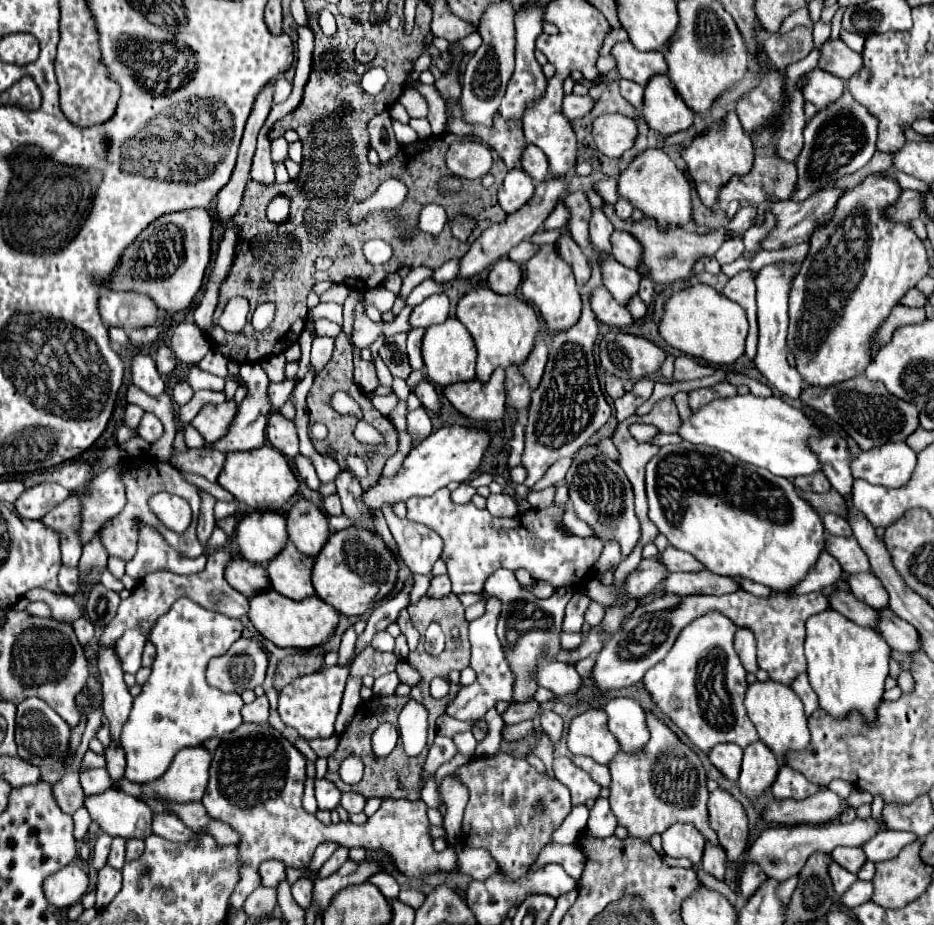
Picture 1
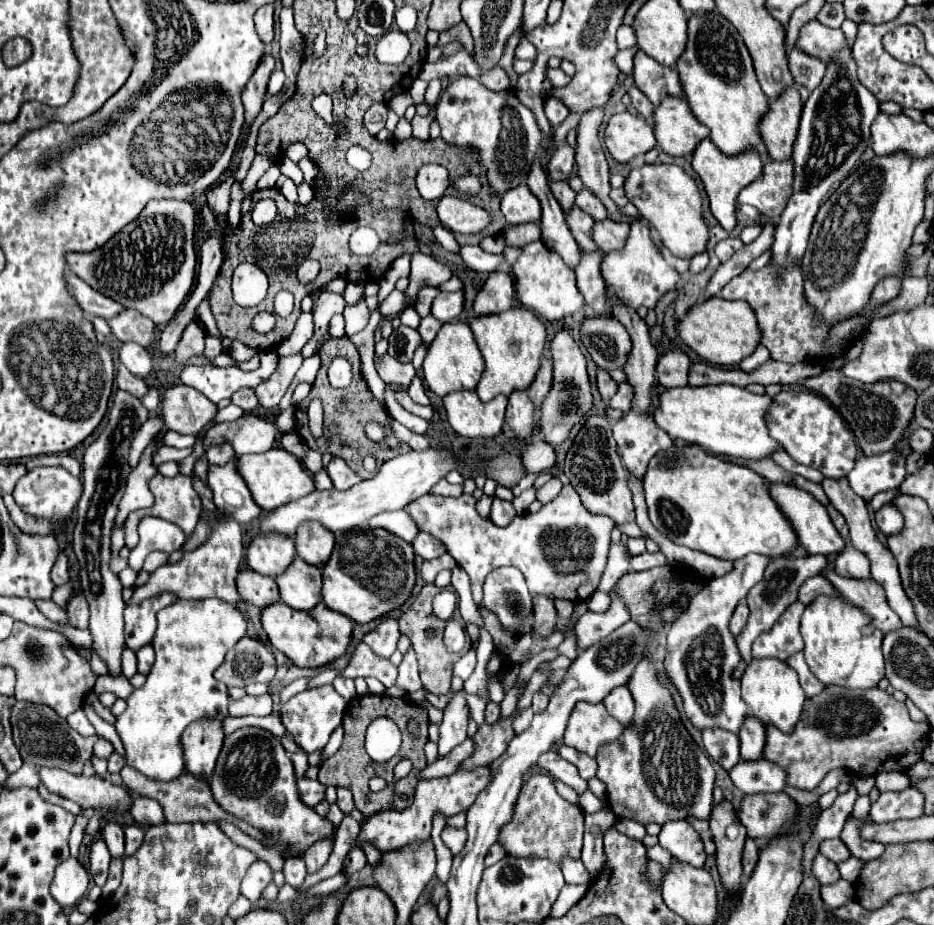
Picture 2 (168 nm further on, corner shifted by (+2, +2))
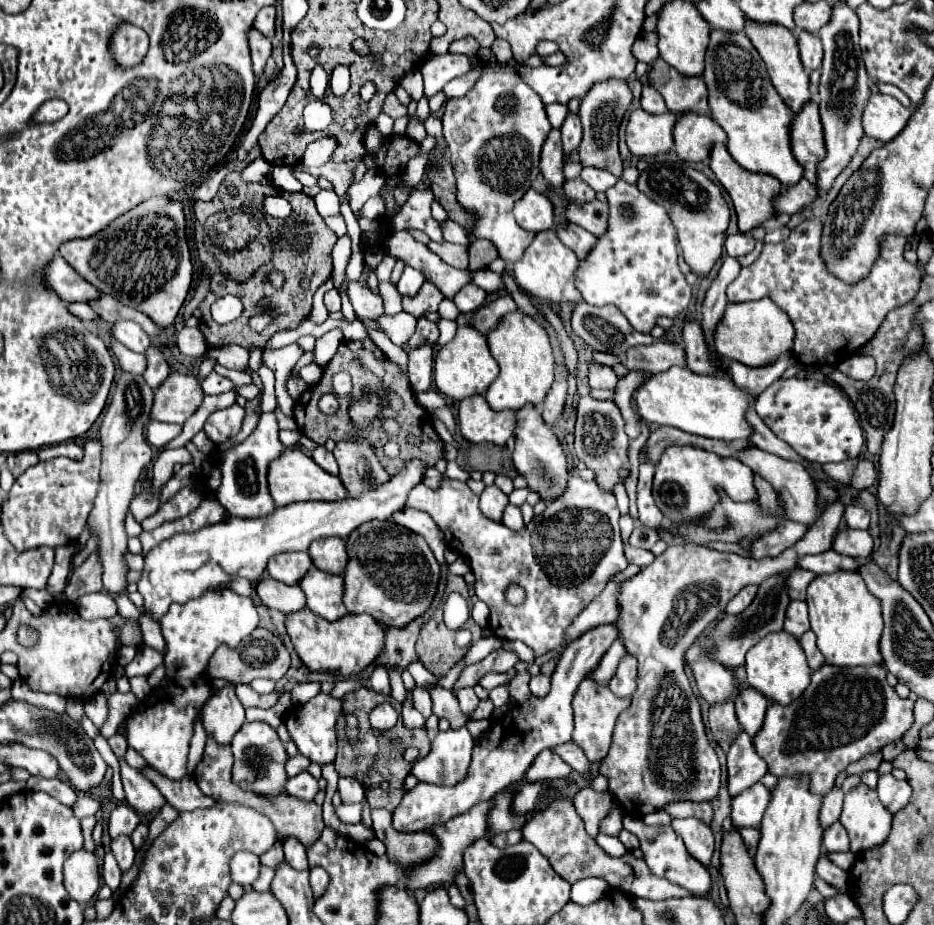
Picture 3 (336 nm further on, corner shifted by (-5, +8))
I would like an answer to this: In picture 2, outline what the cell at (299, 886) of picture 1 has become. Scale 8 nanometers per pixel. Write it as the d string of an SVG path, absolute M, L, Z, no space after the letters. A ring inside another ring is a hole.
M287 856L285 858L285 866L283 866L283 874L285 874L285 880L293 886L293 888L299 888L307 876L307 868L305 868L305 862L299 858L299 856Z

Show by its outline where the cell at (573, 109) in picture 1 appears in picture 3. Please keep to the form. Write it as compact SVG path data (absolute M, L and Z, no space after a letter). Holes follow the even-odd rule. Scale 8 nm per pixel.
M550 104L550 106L546 106L546 114L548 114L548 120L550 120L552 128L560 128L564 118L566 118L566 114L568 114L568 106L564 106L564 104Z

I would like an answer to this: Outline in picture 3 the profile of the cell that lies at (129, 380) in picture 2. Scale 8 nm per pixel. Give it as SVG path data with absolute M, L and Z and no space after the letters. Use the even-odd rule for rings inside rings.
M116 338L110 340L110 350L114 352L120 368L124 372L132 372L132 374L142 374L146 370L146 358L144 354L136 354L132 350L128 350L124 344L116 342Z

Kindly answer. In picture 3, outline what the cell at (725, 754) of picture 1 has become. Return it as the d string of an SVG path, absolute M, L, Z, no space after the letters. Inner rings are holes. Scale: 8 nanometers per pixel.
M718 702L718 706L710 706L708 720L710 720L710 730L712 730L714 740L726 752L732 740L740 732L740 724L734 714L734 702Z

